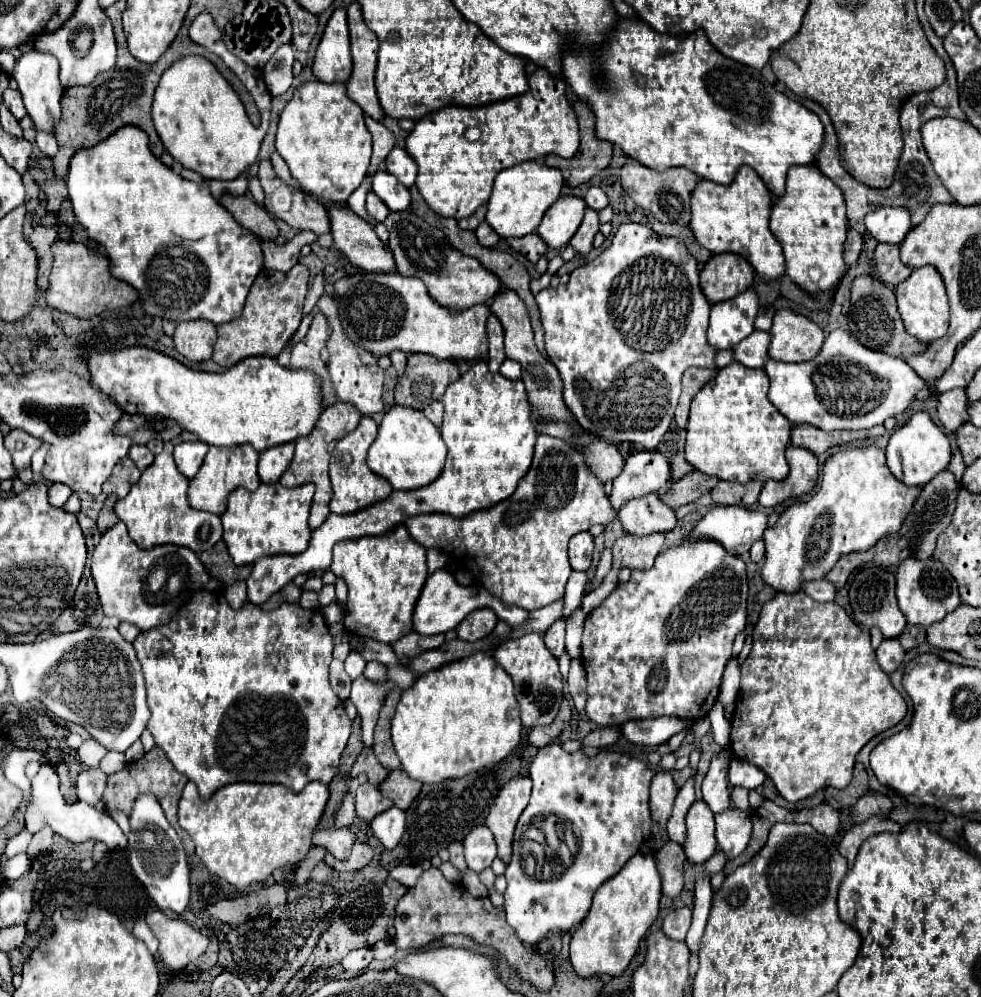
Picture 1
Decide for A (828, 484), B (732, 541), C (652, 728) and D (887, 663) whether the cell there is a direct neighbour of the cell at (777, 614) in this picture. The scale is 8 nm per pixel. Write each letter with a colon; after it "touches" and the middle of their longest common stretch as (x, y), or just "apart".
A: touches (789, 593)
B: apart
C: apart
D: touches (879, 664)

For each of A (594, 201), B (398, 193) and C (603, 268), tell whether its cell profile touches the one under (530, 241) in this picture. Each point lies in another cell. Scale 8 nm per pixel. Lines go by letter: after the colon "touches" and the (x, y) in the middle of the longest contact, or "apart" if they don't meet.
A: apart
B: apart
C: apart

